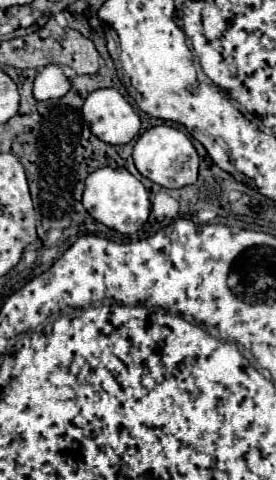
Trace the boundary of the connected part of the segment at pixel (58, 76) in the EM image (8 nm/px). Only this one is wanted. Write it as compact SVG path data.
M49 64L39 70L33 82L33 98L37 102L63 98L71 90L71 80L65 76L63 66Z

